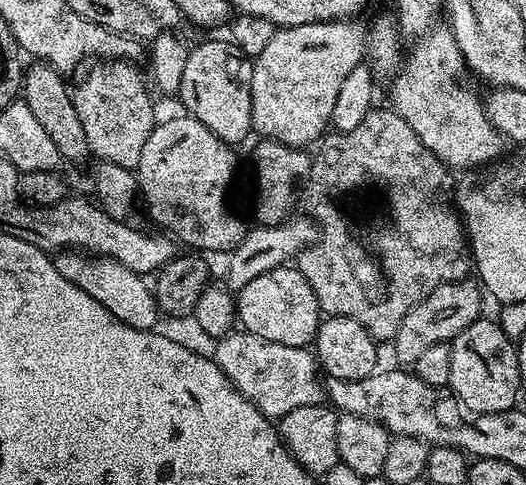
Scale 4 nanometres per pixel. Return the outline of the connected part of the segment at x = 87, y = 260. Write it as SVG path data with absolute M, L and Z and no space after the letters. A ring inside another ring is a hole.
M60 251L54 256L55 268L65 281L73 281L77 289L85 289L93 301L101 301L117 321L138 331L149 331L161 319L159 302L155 300L152 284L144 276L126 267L121 261L107 259L103 255L88 255L82 251Z

